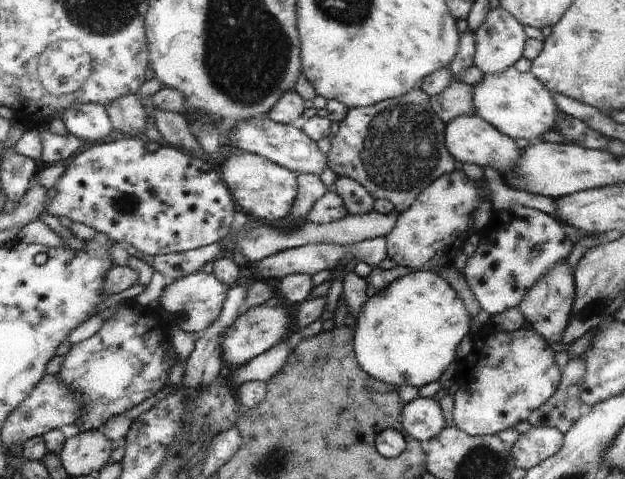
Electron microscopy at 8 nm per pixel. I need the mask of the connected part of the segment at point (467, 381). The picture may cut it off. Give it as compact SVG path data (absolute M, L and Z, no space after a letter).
M486 322L478 330L480 336L474 338L474 350L465 358L457 360L458 367L453 378L457 390L453 396L452 425L470 436L492 435L527 420L530 412L542 406L554 394L561 373L553 363L555 352L529 326L514 332L502 332L496 330L494 324Z

